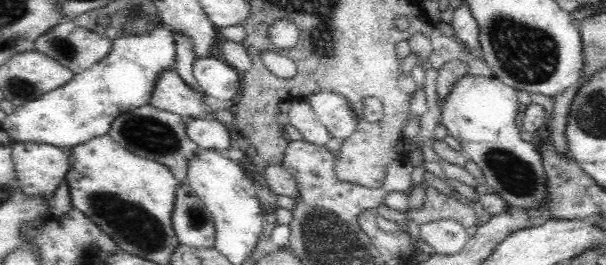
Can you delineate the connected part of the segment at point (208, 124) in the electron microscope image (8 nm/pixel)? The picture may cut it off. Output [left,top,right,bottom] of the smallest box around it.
[184,117,230,152]

